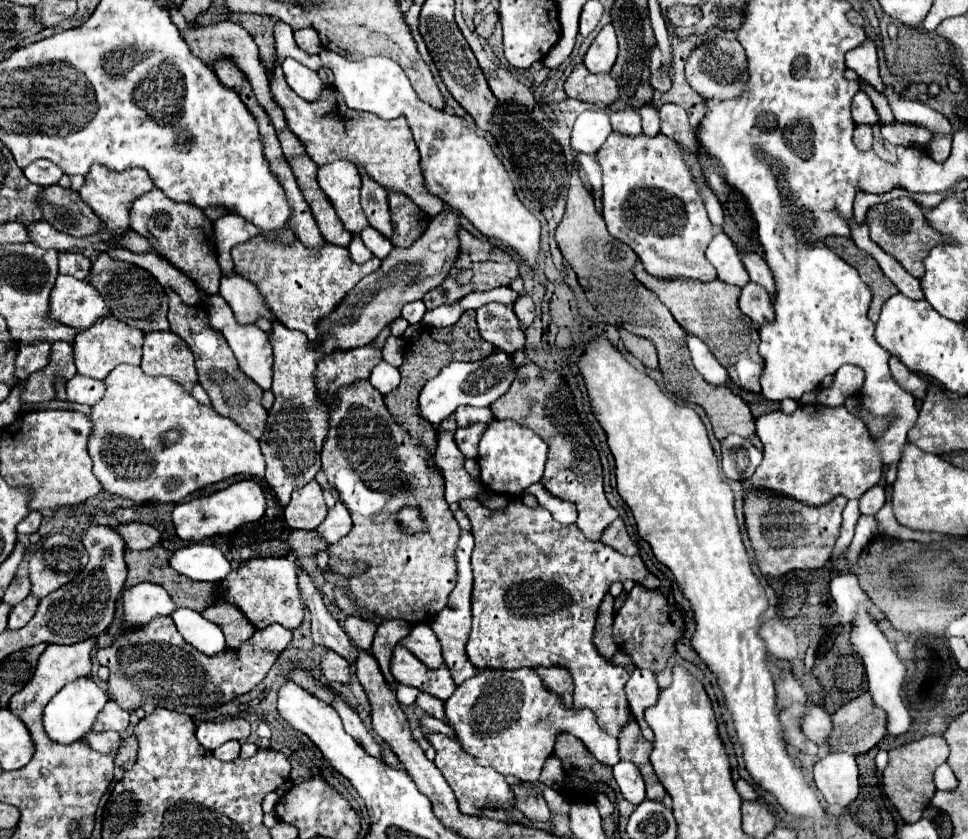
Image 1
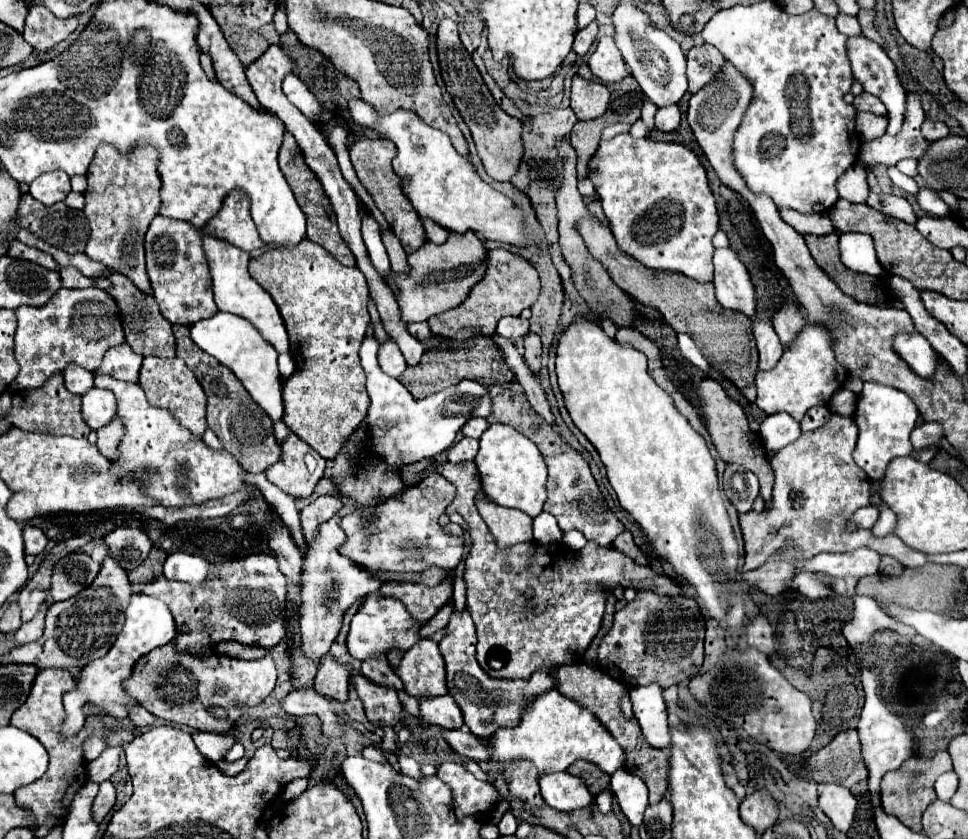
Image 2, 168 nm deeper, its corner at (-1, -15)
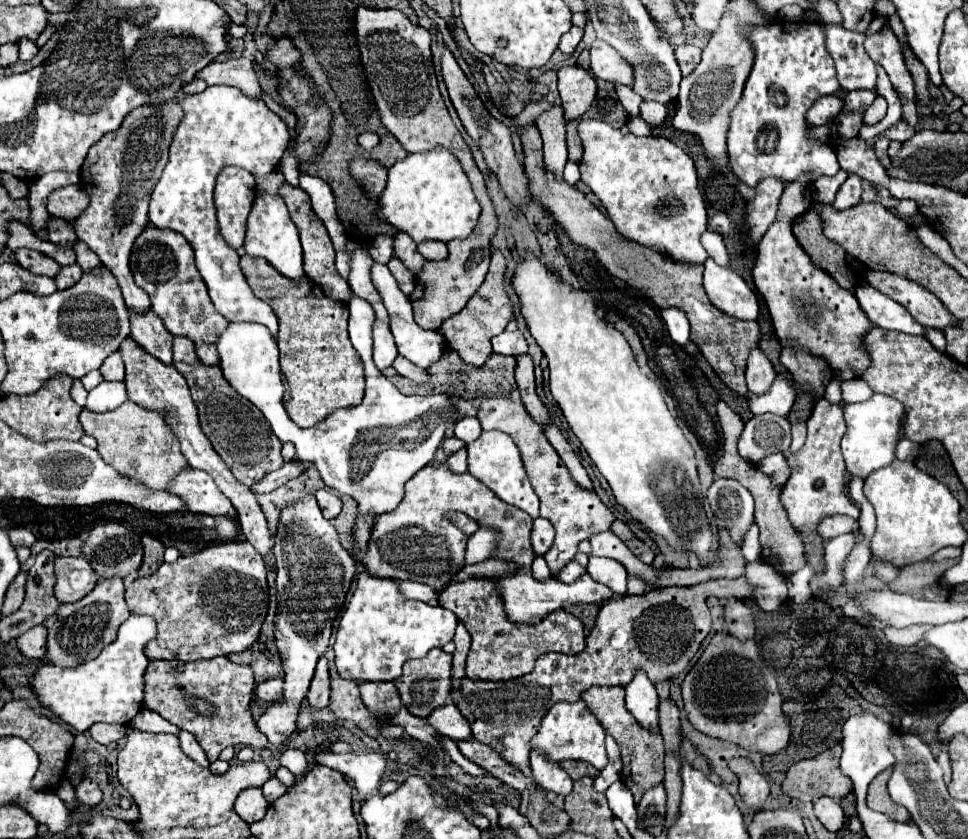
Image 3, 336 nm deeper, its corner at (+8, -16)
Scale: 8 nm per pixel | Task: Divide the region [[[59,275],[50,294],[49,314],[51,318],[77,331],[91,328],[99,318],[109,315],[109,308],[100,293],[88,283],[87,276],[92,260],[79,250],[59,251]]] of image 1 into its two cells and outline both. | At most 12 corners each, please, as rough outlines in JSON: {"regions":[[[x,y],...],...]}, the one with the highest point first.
{"regions":[[[79,250],[59,251],[59,274],[87,279],[92,260]],[[59,274],[49,314],[84,331],[110,313],[87,279]]]}

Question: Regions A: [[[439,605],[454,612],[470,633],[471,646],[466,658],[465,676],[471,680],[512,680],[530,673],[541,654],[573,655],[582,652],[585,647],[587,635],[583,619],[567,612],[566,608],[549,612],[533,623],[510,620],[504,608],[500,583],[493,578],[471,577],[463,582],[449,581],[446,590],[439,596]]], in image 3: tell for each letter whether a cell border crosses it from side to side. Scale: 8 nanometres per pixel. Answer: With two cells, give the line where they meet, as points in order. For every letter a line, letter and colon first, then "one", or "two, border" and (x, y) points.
A: one

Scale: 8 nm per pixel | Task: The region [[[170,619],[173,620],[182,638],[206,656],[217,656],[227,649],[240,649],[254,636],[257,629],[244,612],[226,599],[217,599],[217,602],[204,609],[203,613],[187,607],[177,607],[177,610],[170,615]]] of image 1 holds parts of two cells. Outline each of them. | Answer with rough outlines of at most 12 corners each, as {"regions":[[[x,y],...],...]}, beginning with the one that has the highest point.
{"regions":[[[226,599],[204,609],[203,616],[220,626],[227,649],[238,650],[256,629]],[[177,607],[170,615],[182,638],[206,656],[227,650],[220,626]]]}

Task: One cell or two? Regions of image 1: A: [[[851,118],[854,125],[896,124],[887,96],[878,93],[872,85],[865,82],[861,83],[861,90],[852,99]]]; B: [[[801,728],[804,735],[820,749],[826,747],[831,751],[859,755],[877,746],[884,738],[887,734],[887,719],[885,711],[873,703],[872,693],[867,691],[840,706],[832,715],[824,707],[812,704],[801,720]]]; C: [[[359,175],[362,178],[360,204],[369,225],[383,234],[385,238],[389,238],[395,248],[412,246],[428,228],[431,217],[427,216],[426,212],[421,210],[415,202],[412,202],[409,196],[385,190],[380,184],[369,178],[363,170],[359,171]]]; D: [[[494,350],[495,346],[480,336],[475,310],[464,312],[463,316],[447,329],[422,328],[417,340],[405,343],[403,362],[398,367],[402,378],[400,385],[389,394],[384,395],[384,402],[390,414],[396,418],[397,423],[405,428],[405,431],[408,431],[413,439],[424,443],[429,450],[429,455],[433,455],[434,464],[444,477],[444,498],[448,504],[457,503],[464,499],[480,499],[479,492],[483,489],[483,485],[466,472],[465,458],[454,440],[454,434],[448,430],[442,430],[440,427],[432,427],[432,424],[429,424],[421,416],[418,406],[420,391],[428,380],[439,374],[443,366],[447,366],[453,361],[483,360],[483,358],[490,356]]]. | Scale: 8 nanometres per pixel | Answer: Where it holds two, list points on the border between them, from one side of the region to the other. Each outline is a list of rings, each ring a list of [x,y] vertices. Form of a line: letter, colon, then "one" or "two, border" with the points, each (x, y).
A: two, border (861, 88), (871, 101), (879, 122)
B: two, border (831, 715), (832, 731), (826, 746)
C: two, border (388, 191), (387, 201), (392, 227), (389, 238)
D: two, border (435, 427), (436, 445), (433, 455)

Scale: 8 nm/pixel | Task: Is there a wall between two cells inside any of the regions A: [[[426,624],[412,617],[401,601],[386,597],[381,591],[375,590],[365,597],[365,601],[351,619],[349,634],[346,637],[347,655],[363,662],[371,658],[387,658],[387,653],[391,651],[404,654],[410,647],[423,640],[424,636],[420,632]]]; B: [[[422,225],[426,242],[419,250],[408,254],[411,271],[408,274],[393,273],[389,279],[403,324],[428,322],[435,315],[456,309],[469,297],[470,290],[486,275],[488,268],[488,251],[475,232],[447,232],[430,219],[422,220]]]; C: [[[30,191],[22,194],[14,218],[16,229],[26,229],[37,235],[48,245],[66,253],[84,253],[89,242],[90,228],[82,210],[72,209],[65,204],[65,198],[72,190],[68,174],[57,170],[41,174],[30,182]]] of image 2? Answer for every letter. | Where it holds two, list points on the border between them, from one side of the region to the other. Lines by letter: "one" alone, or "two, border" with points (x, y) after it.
A: one
B: two, border (449, 232), (445, 241), (440, 244), (431, 242), (428, 239), (426, 240)
C: two, border (28, 193), (47, 205), (57, 201), (64, 202)

